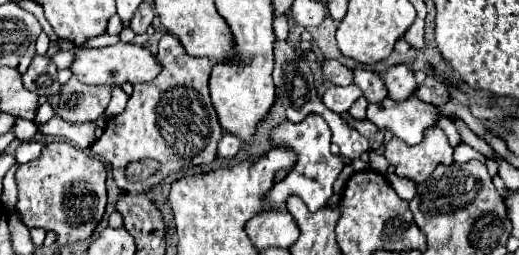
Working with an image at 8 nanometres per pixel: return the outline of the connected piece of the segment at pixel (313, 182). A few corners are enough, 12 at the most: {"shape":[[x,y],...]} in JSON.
{"shape":[[321,116],[283,122],[279,146],[297,152],[293,172],[267,194],[275,210],[291,194],[317,212],[343,170]]}

